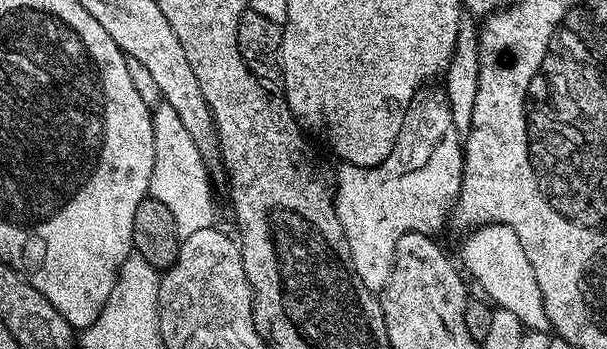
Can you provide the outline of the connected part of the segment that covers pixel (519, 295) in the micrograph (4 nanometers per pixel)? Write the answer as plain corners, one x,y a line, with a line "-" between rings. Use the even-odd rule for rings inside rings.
490,224
475,228
462,247
461,264
465,272
483,284
490,301
499,309
511,311
520,319
525,330
535,333
550,333
551,321
544,309
544,299
536,271
521,246
516,231
504,224
-
469,272
469,273
468,273

